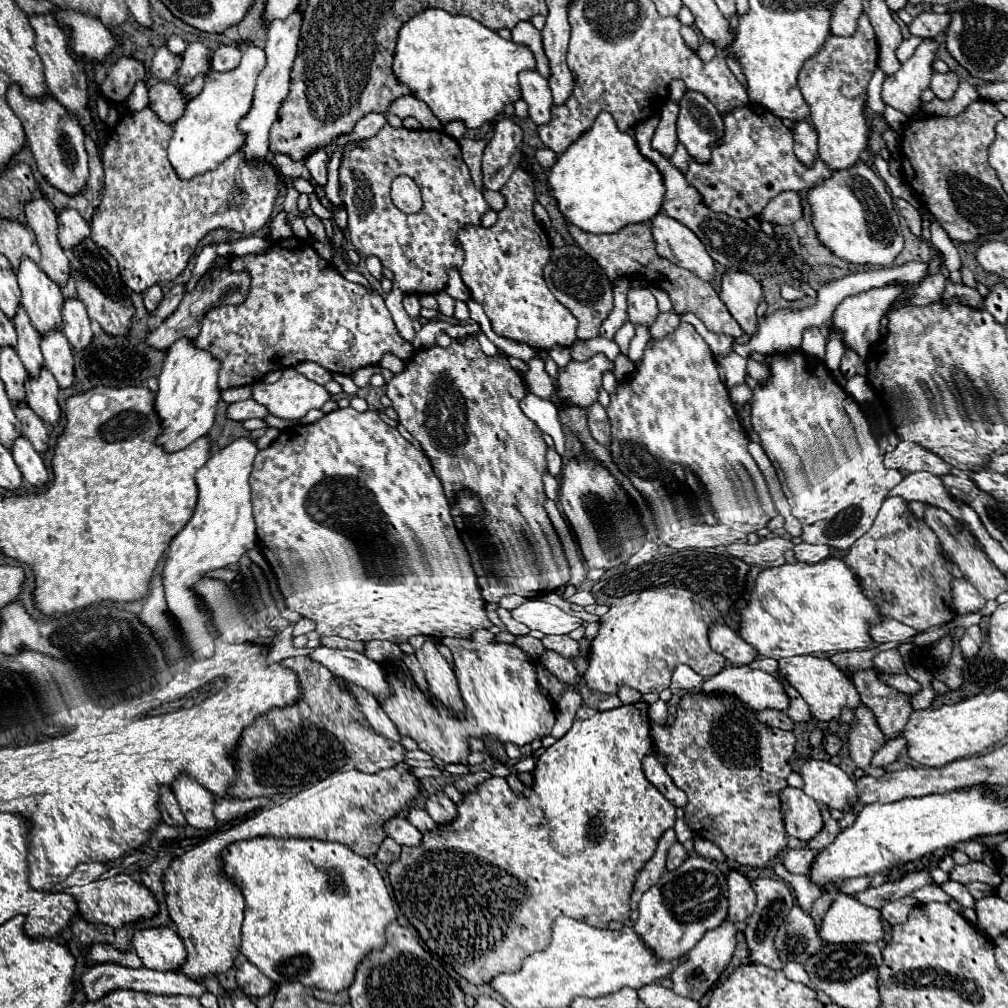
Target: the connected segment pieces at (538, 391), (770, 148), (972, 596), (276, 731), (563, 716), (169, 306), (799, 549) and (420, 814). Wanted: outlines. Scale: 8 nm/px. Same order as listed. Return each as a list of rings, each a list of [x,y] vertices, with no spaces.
[[[537,351],[537,355],[527,363],[529,365],[529,373],[525,375],[525,383],[527,383],[527,389],[543,399],[551,399],[551,393],[553,393],[553,383],[549,381],[547,377],[547,371],[545,371],[545,359],[547,359],[547,353],[545,351]]]
[[[749,103],[737,107],[723,115],[723,123],[725,135],[709,145],[711,159],[707,163],[689,159],[689,167],[685,171],[687,183],[697,189],[705,205],[717,213],[725,213],[735,219],[757,217],[765,205],[777,197],[777,193],[807,191],[833,173],[821,159],[817,159],[811,167],[801,165],[793,153],[791,131],[779,117],[775,119],[761,105]]]
[[[953,577],[951,593],[953,593],[953,607],[957,615],[979,611],[985,605],[985,599],[977,593],[977,589],[973,589],[973,585],[965,577],[961,579]]]
[[[289,657],[281,665],[285,665],[297,675],[301,697],[291,707],[267,711],[265,715],[257,717],[253,725],[243,729],[239,743],[231,753],[231,761],[235,765],[235,781],[227,789],[231,797],[253,799],[253,797],[273,797],[273,795],[295,795],[299,793],[295,789],[305,787],[309,783],[317,783],[317,779],[325,779],[333,773],[343,773],[351,769],[357,769],[361,773],[377,773],[405,759],[403,747],[399,743],[379,737],[369,727],[363,713],[359,711],[357,701],[349,693],[339,689],[329,669],[311,661],[309,657]]]
[[[567,691],[561,695],[559,703],[555,705],[555,725],[553,725],[553,737],[555,739],[561,739],[569,729],[571,729],[571,723],[575,719],[575,713],[577,709],[583,705],[583,699],[577,691]]]
[[[175,285],[151,315],[159,317],[159,319],[167,319],[179,307],[181,299],[183,299],[183,285]]]
[[[799,543],[793,547],[793,551],[795,551],[797,561],[809,563],[809,565],[825,561],[831,553],[831,549],[827,545],[809,545],[809,543]]]
[[[413,807],[413,809],[409,811],[407,819],[409,819],[409,823],[411,823],[413,827],[417,827],[421,833],[423,833],[423,831],[431,831],[431,829],[437,827],[437,823],[435,823],[435,821],[427,815],[427,811],[421,809],[421,807]]]

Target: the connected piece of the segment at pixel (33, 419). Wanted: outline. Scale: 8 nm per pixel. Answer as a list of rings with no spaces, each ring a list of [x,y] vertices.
[[[15,403],[13,407],[17,419],[21,421],[23,425],[23,435],[33,443],[33,447],[43,453],[47,449],[47,441],[49,441],[49,435],[47,435],[47,429],[43,425],[43,421],[39,419],[39,415],[27,405],[27,403]]]

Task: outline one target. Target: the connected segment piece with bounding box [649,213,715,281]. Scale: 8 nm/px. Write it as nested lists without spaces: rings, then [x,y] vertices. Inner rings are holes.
[[[657,213],[649,221],[649,227],[653,229],[655,251],[659,257],[665,257],[667,261],[673,261],[673,265],[681,265],[683,269],[693,271],[705,281],[713,279],[715,263],[691,229],[667,217],[665,213]]]

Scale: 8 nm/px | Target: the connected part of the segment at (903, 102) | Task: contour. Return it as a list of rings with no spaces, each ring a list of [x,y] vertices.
[[[923,41],[915,53],[901,65],[901,69],[885,77],[881,99],[885,105],[901,113],[917,113],[921,107],[921,91],[929,87],[931,81],[931,63],[935,59],[937,41]]]

